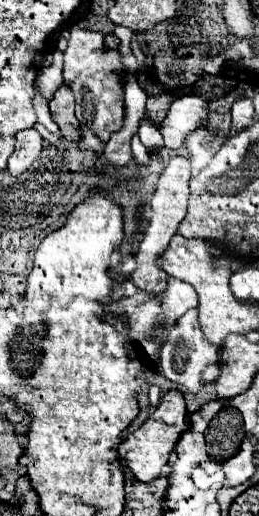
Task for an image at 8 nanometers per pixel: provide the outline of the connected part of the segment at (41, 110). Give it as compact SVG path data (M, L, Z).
M35 93L35 95L33 95L33 109L35 109L37 121L39 121L41 125L45 125L51 133L59 133L57 123L51 119L51 113L49 113L49 107L47 107L47 99L45 99L41 93Z

